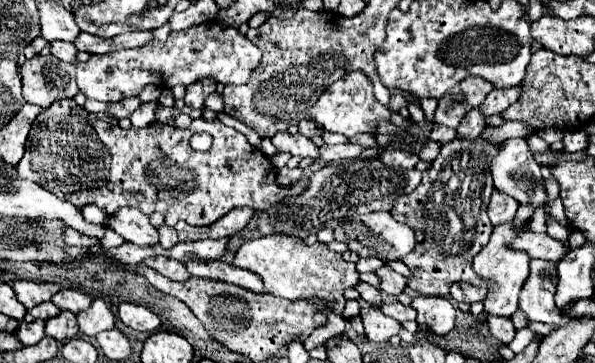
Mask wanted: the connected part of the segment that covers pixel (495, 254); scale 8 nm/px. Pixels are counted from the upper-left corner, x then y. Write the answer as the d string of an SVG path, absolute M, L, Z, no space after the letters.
M515 221L493 227L489 243L485 245L485 249L479 255L475 255L475 261L473 261L475 273L483 279L493 279L499 285L497 289L489 289L489 295L484 301L484 309L487 311L487 315L513 315L517 311L519 291L521 291L521 285L525 285L525 281L529 277L529 261L531 261L531 257L527 253L521 253L521 251L509 247L509 243L515 237L519 237L521 231L529 231L527 221L523 223L523 227L517 227Z

